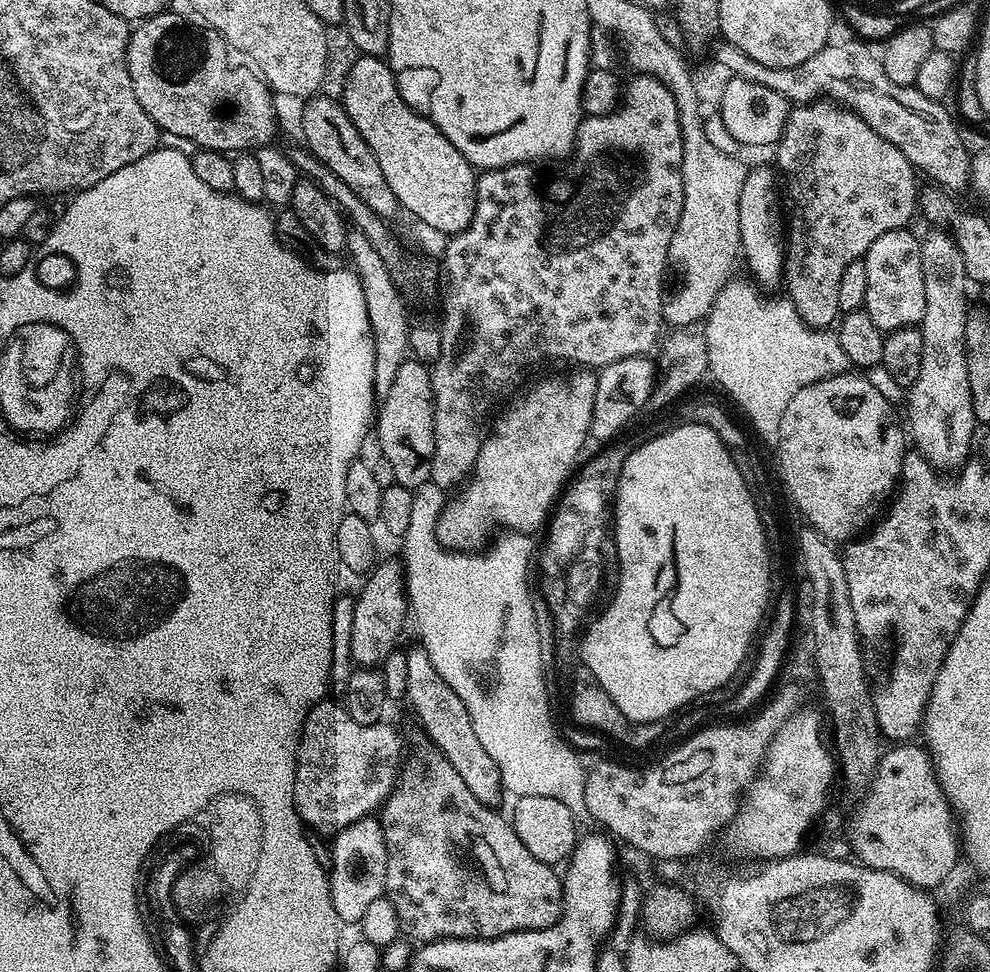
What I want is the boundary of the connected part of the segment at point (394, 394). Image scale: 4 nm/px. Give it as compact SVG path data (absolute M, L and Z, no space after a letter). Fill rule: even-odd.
M407 358L398 367L390 390L379 401L374 416L374 440L390 462L397 484L419 490L429 483L430 462L434 458L434 410L432 374L429 365Z

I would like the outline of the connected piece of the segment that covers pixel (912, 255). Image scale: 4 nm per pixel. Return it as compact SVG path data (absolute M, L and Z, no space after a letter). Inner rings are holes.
M908 228L882 234L863 258L866 266L866 298L863 311L870 314L874 326L882 333L899 328L915 328L926 314L926 282L922 274L920 240Z

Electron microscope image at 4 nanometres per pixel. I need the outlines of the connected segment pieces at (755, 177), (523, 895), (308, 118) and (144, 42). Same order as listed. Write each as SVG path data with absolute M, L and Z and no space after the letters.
M753 167L749 171L738 204L742 260L743 263L744 260L748 263L748 268L752 271L751 279L764 290L768 290L771 284L781 283L786 255L786 220L785 217L784 220L780 217L780 200L776 197L778 176L771 167L769 168Z
M423 743L413 752L411 749L395 788L378 812L388 855L384 891L394 902L394 910L398 910L401 929L417 936L420 942L451 936L459 940L493 940L511 932L533 932L557 924L564 912L561 873L551 864L538 862L514 834L511 819L499 816L495 807L478 802L458 770L431 743Z
M317 94L305 104L308 105L300 116L300 124L304 127L303 143L308 151L315 154L331 172L338 174L338 178L346 182L351 192L361 198L362 202L370 206L380 217L390 220L396 212L399 213L397 198L394 197L394 192L383 177L378 158L374 157L374 152L370 150L370 146L367 146L358 128L350 121L343 103L331 95Z
M173 10L159 12L157 16L150 16L147 20L139 21L131 29L128 38L128 69L130 70L130 82L134 86L134 94L138 94L138 102L142 102L142 110L150 114L150 118L160 127L161 132L169 131L178 134L179 137L185 137L195 144L200 150L210 152L222 152L225 154L239 154L249 150L267 148L273 143L276 136L276 104L274 93L264 81L264 77L256 71L255 67L246 59L246 57L236 48L231 48L225 40L215 32L213 28L200 27L195 28L192 24L187 24L178 13Z

